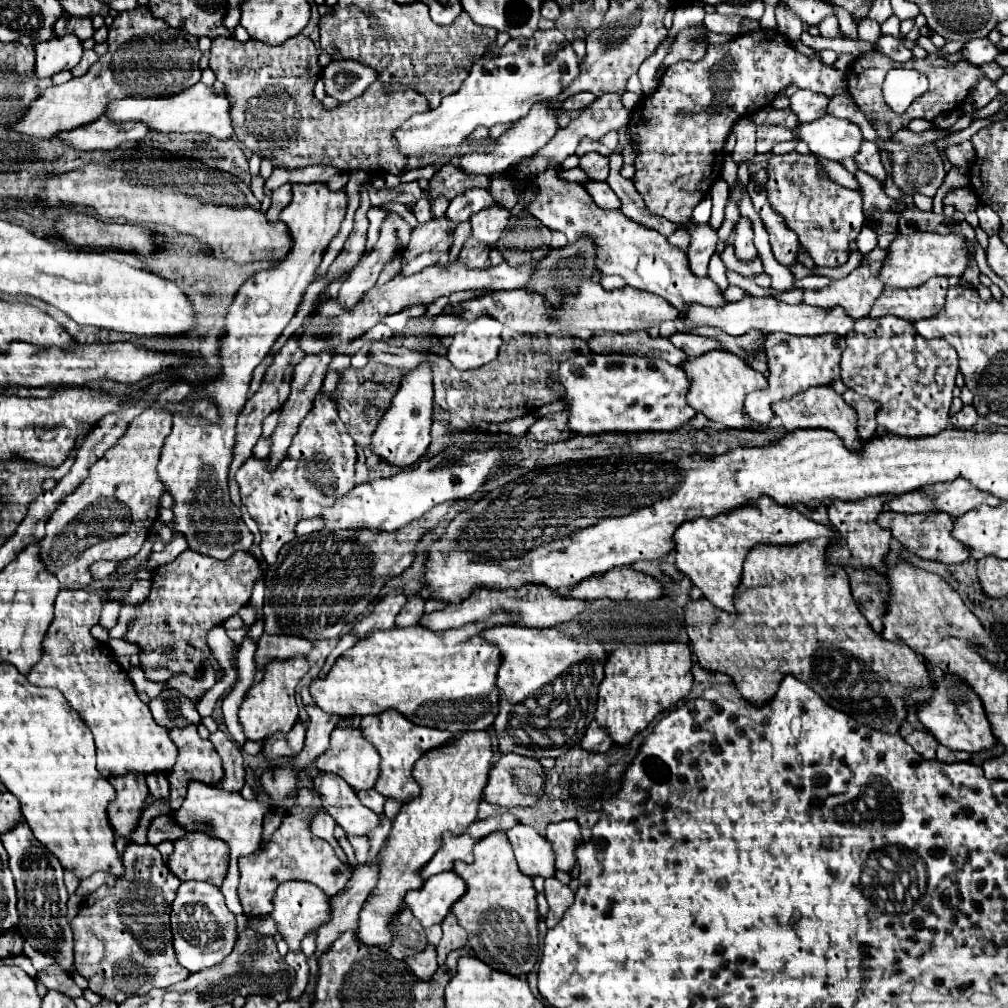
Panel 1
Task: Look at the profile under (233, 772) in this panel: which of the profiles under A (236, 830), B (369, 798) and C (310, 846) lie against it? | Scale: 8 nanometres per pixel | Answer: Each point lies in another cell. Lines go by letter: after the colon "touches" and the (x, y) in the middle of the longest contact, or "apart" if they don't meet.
A: touches (228, 789)
B: apart
C: apart

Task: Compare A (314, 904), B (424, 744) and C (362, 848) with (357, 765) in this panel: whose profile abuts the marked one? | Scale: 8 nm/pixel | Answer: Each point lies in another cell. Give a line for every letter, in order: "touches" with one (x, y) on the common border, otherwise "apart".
A: apart
B: touches (377, 753)
C: apart

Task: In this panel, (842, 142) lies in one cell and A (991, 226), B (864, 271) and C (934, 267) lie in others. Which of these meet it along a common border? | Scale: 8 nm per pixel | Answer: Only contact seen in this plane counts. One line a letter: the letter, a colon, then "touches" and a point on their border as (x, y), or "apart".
A: apart
B: apart
C: apart

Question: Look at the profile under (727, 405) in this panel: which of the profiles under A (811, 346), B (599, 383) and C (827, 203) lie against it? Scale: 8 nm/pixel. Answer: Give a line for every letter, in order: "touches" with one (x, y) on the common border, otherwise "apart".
A: touches (748, 396)
B: touches (689, 389)
C: apart

